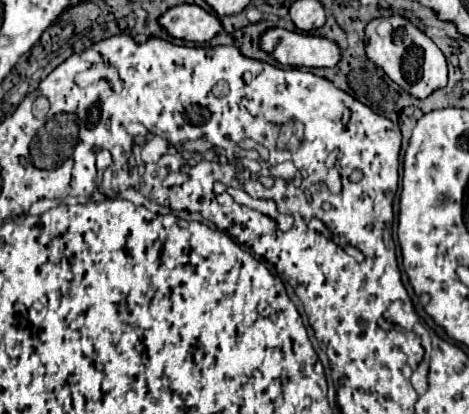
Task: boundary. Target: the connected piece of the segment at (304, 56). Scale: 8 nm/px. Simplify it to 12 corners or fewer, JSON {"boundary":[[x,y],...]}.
{"boundary":[[272,27],[260,49],[280,65],[334,67],[340,47]]}

